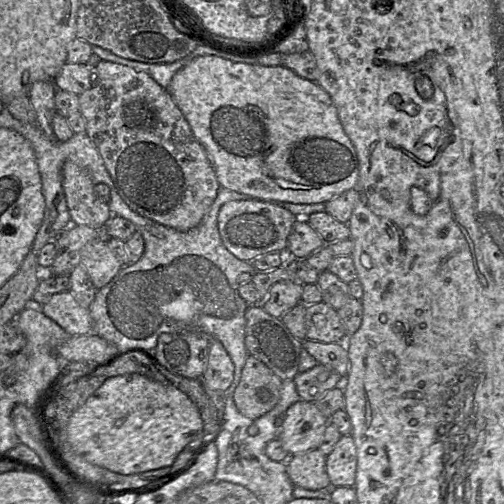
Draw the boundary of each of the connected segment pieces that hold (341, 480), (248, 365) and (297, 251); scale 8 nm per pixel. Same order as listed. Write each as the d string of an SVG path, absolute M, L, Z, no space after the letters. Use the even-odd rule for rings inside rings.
M342 435L332 452L326 456L326 470L332 487L351 486L356 481L357 450L352 435Z
M248 355L234 391L235 405L243 416L255 420L277 405L281 387L282 380L270 368Z
M298 218L288 238L290 258L305 259L324 246L324 241L305 218Z

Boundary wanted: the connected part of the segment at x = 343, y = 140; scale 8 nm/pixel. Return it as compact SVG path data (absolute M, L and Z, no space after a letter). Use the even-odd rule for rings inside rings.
M216 55L193 59L173 76L168 88L174 102L183 113L195 138L204 148L221 187L243 193L251 198L275 203L313 204L326 203L346 190L355 187L359 177L359 160L356 149L344 131L337 110L329 94L315 81L298 76L285 66L264 66L234 62Z

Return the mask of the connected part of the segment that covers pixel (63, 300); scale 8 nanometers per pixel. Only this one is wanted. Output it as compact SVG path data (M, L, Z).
M70 291L52 295L41 311L70 336L92 332L90 310L80 306Z

